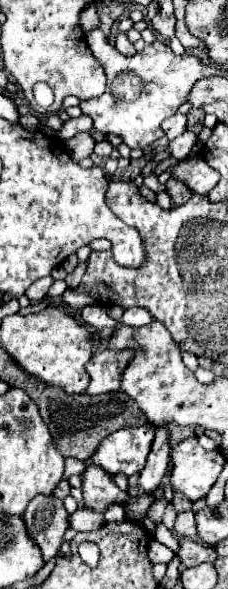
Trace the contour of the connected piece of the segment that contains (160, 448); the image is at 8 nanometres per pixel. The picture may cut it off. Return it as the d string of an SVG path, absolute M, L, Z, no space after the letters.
M158 428L156 438L152 442L148 460L144 470L138 474L138 486L144 494L154 494L160 486L162 478L170 468L170 444L168 444L168 428Z

